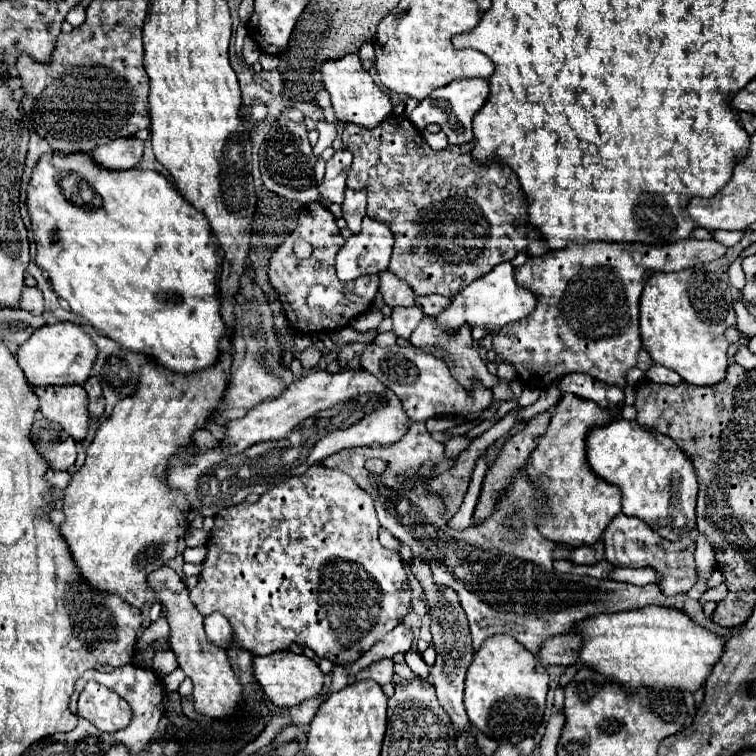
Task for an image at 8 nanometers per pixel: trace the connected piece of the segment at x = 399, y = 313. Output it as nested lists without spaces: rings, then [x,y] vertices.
[[[395,308],[393,310],[393,332],[401,338],[409,338],[421,320],[421,308]]]

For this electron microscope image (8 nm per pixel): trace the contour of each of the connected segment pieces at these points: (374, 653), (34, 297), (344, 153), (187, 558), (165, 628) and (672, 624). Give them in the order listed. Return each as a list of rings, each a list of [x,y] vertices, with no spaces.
[[[397,624],[383,640],[379,640],[369,652],[365,652],[365,656],[361,656],[361,660],[357,660],[357,664],[347,664],[347,674],[353,680],[355,674],[367,666],[371,666],[373,662],[379,662],[383,658],[393,658],[397,652],[409,652],[413,644],[413,632],[407,624]]]
[[[25,288],[21,296],[21,308],[31,314],[43,314],[43,294],[39,288]]]
[[[337,150],[333,154],[333,158],[327,162],[325,178],[319,184],[321,198],[327,198],[327,200],[337,202],[337,204],[343,202],[345,188],[347,188],[345,180],[347,180],[349,168],[351,168],[351,160],[353,160],[353,154],[349,150]]]
[[[206,545],[187,548],[183,553],[185,563],[201,563],[207,555]]]
[[[161,612],[159,618],[157,618],[157,620],[143,632],[143,636],[139,638],[139,642],[137,642],[137,654],[141,654],[147,644],[151,644],[151,642],[155,642],[155,640],[165,640],[167,636],[169,636],[169,624],[167,624],[165,614]]]
[[[661,606],[617,612],[613,616],[601,614],[585,620],[577,630],[583,638],[583,666],[593,666],[593,670],[607,678],[627,684],[631,692],[637,692],[643,686],[695,692],[709,676],[715,660],[721,658],[725,644],[713,632],[693,624],[689,616]]]

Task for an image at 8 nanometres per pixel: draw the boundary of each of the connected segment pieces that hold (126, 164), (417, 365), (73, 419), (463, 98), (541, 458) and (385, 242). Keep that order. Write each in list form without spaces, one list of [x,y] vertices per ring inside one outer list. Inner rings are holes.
[[[121,138],[121,140],[111,140],[109,144],[95,148],[93,158],[109,170],[127,170],[137,166],[137,162],[143,156],[143,140],[137,138]]]
[[[377,344],[367,346],[361,356],[359,356],[359,366],[361,370],[373,374],[379,378],[385,388],[393,390],[397,398],[401,400],[407,416],[415,422],[425,422],[433,416],[447,416],[447,414],[471,414],[471,412],[481,412],[485,406],[491,404],[491,392],[481,392],[477,400],[469,400],[469,392],[449,376],[449,368],[437,360],[431,352],[425,352],[423,348],[415,346],[393,346],[393,348],[379,348]]]
[[[37,386],[33,390],[41,400],[41,414],[59,422],[73,440],[81,442],[89,428],[87,392],[83,386]]]
[[[457,80],[453,84],[447,84],[443,88],[437,88],[431,92],[427,100],[421,100],[421,104],[411,112],[409,120],[415,124],[417,130],[423,130],[427,124],[439,124],[441,130],[447,134],[449,144],[465,144],[473,140],[471,122],[473,116],[481,110],[481,106],[489,98],[489,82],[487,80]]]
[[[563,394],[547,432],[541,436],[537,450],[529,456],[525,472],[545,500],[543,514],[537,516],[537,530],[561,546],[577,548],[595,544],[601,540],[607,524],[621,512],[619,488],[613,484],[609,486],[605,480],[595,476],[585,458],[587,430],[607,424],[613,418],[613,414],[605,414],[603,408],[595,406],[591,400]]]
[[[365,216],[363,230],[347,238],[343,248],[337,252],[337,278],[349,282],[365,274],[387,270],[393,242],[393,232],[385,224]]]

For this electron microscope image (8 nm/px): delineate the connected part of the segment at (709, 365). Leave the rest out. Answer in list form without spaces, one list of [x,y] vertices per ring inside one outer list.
[[[703,266],[673,272],[673,274],[653,274],[645,290],[641,294],[641,340],[643,348],[651,354],[655,364],[675,370],[685,382],[695,386],[713,386],[725,380],[727,374],[727,348],[729,342],[725,340],[727,328],[737,328],[737,318],[733,310],[733,296],[729,284],[717,278],[717,274],[707,272]]]

